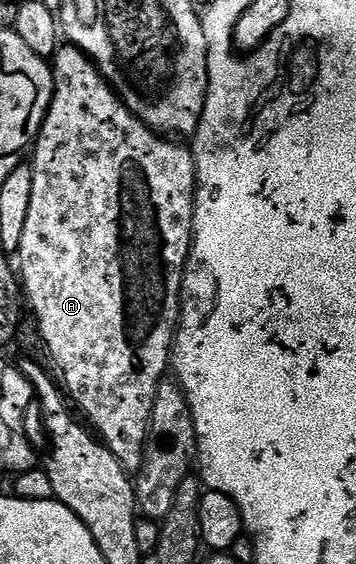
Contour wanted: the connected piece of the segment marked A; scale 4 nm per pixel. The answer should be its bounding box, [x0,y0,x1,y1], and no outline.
[16,45,197,473]

